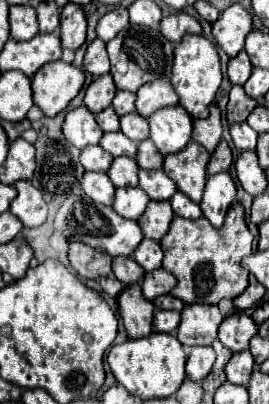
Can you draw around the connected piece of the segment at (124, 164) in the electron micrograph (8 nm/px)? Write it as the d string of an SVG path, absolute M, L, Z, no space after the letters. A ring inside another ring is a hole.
M115 157L111 163L111 169L107 173L115 187L127 187L127 185L139 183L139 179L137 179L139 167L137 167L135 159L131 159L131 157Z

